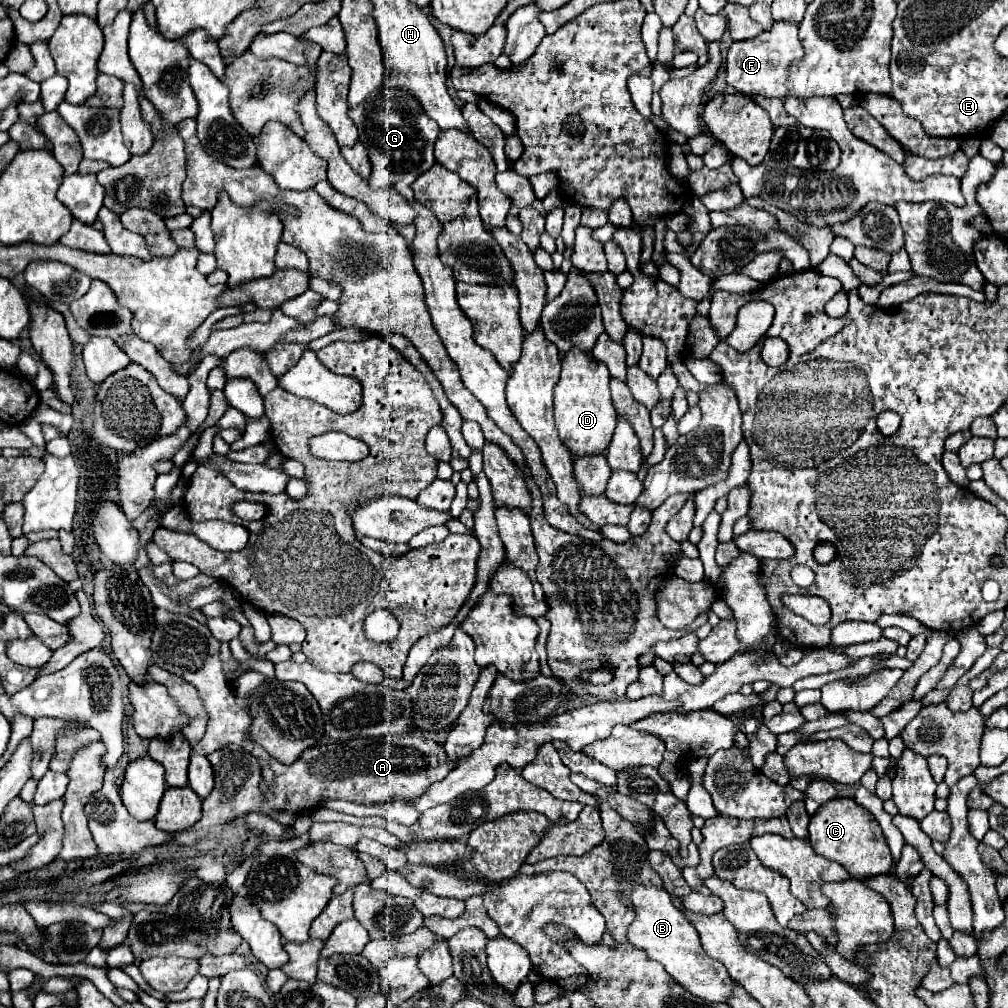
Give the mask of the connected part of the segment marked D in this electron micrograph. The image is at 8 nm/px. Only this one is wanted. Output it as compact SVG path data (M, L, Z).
M569 352L563 358L561 378L555 386L555 426L559 438L565 442L569 452L577 456L603 454L611 444L613 430L617 426L617 412L611 404L609 394L609 370L603 364L597 364L585 352Z

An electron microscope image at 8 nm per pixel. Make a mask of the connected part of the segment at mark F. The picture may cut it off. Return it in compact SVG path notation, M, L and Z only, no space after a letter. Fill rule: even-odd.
M775 22L769 32L763 32L755 40L733 42L725 60L727 84L747 96L761 94L761 96L785 98L785 76L789 74L789 64L803 56L797 32L799 32L797 24Z

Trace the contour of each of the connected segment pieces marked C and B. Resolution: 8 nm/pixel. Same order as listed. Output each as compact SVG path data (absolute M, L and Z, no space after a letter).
M853 798L831 800L825 808L819 808L809 822L809 844L813 850L833 862L839 862L851 878L867 880L871 876L889 874L895 866L887 840L869 810L859 806Z
M635 886L629 896L629 902L633 904L635 920L629 924L627 938L635 948L645 950L651 960L663 964L665 970L673 976L673 980L677 980L681 986L685 986L699 998L707 1002L725 1002L731 996L733 980L727 968L705 954L697 930L671 902L671 896L665 888Z

